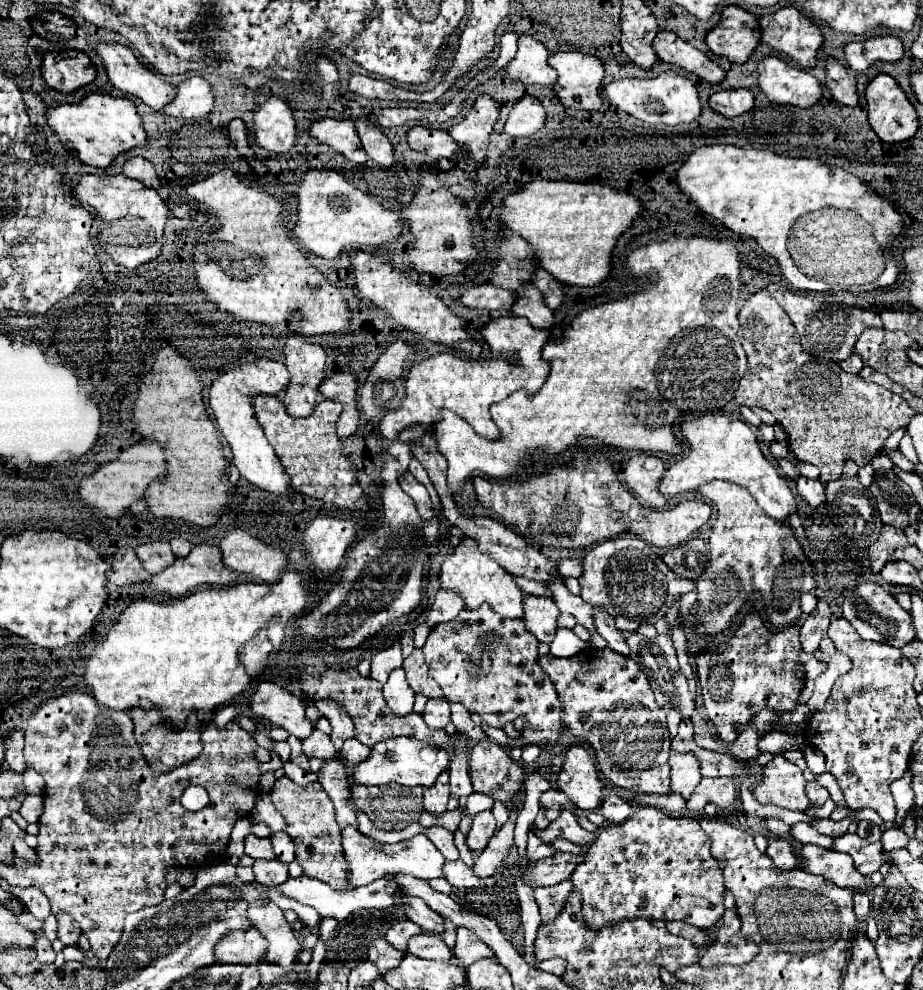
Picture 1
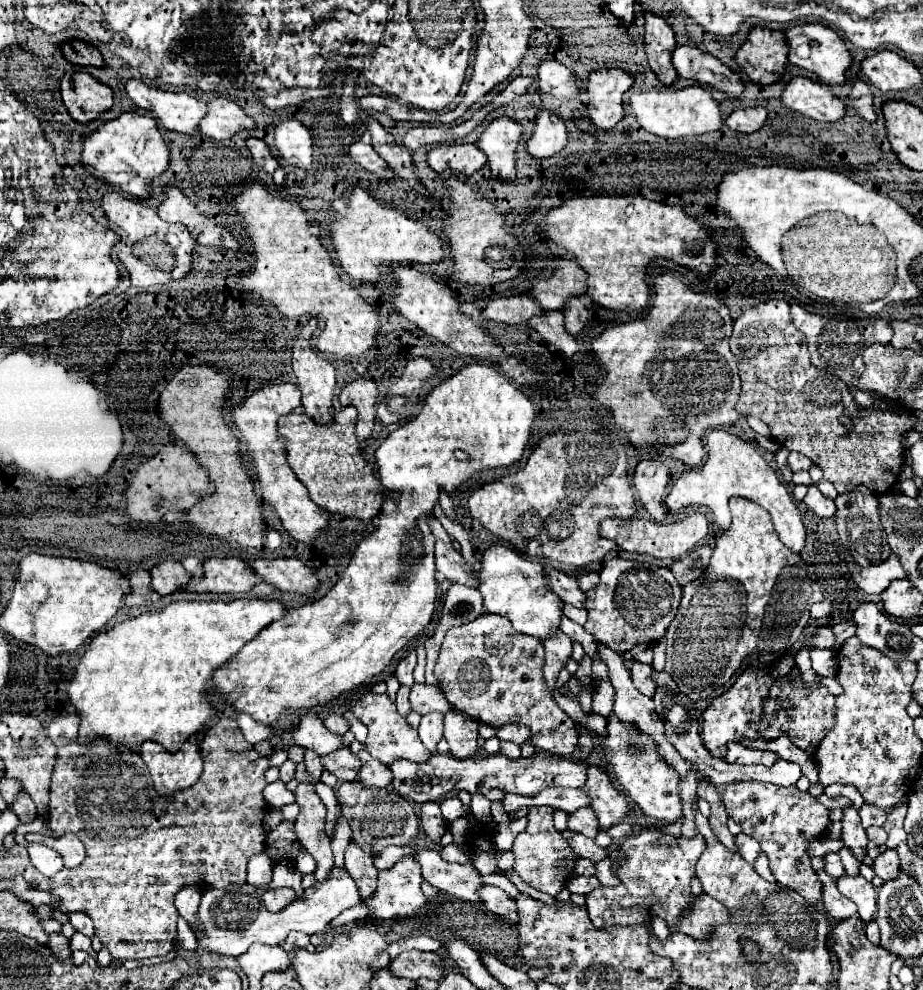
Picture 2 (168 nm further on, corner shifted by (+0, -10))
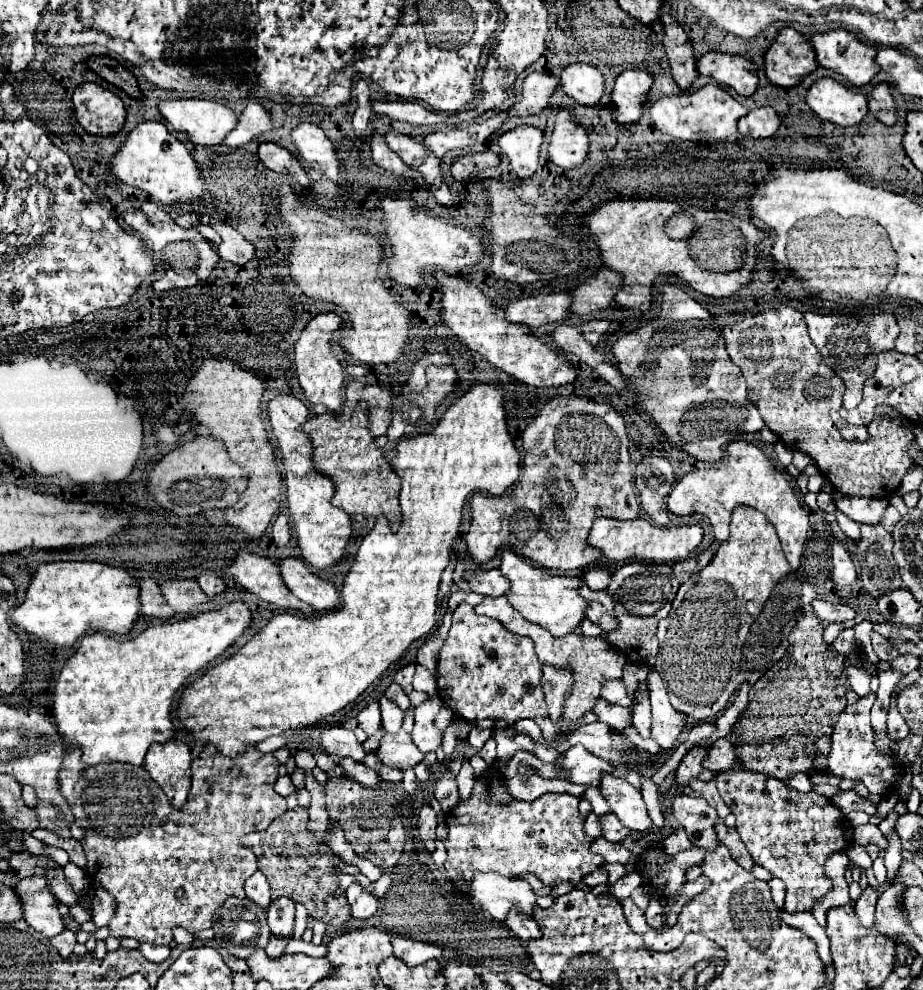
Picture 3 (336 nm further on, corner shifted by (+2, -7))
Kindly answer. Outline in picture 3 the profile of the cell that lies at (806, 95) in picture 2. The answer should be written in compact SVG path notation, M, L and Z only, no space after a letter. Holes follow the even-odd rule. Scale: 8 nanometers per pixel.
M818 78L806 90L806 104L822 120L854 126L868 114L868 104L864 94L856 94L832 78Z

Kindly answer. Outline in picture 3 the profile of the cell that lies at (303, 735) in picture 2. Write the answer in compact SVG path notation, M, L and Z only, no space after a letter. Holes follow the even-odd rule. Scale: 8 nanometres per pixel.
M330 724L330 726L322 728L320 746L332 758L348 756L348 758L352 758L356 762L362 762L362 758L366 756L364 750L362 750L362 744L356 740L354 732L346 730L346 728L338 726L338 724Z

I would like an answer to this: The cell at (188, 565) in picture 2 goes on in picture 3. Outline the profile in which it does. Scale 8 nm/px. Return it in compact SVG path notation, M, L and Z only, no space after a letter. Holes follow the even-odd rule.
M202 570L200 576L198 576L198 584L208 596L216 596L216 594L226 590L224 580L220 576L216 576L212 570Z

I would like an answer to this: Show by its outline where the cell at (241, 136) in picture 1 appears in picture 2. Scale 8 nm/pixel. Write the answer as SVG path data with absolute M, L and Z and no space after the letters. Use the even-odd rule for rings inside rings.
M252 137L252 139L246 141L246 147L250 149L250 153L252 153L252 157L254 157L256 163L264 163L266 159L274 159L272 151L268 149L268 145L262 139L254 139Z

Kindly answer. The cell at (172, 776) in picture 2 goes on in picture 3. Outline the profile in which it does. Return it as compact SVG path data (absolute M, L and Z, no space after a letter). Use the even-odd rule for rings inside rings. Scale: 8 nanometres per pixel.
M170 740L166 744L152 744L144 758L144 768L152 780L164 790L174 808L182 808L190 790L192 754L186 742Z

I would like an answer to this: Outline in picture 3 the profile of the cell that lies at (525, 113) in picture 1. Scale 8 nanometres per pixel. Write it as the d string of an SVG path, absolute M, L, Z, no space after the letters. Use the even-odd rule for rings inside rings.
M560 110L552 130L552 140L548 144L550 162L560 168L576 168L584 162L586 152L588 152L586 130L578 126L566 110Z

